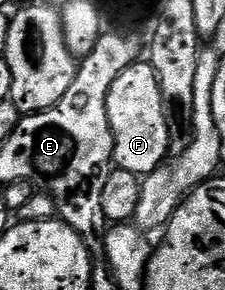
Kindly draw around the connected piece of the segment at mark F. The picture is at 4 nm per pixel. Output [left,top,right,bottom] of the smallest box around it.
[108,61,170,176]

